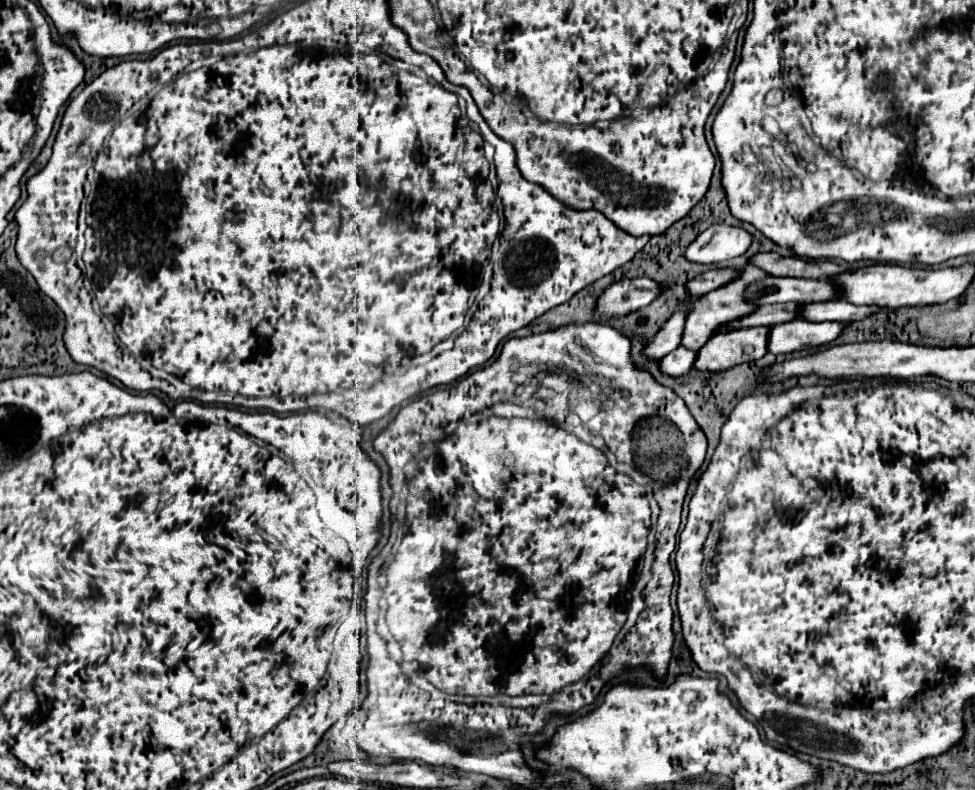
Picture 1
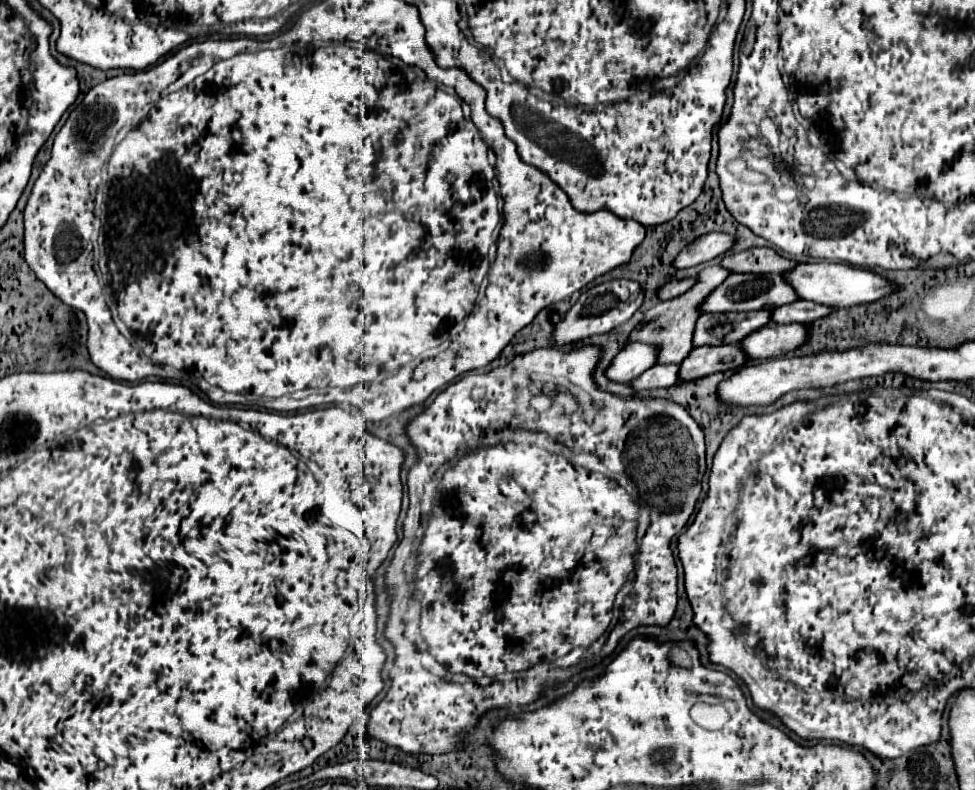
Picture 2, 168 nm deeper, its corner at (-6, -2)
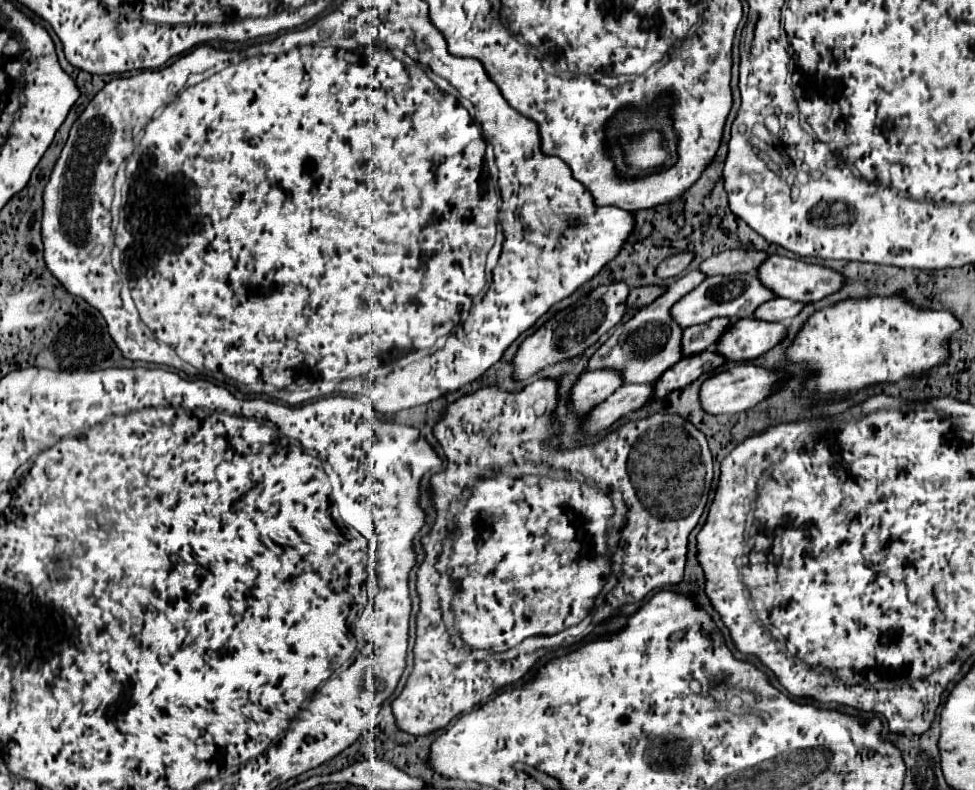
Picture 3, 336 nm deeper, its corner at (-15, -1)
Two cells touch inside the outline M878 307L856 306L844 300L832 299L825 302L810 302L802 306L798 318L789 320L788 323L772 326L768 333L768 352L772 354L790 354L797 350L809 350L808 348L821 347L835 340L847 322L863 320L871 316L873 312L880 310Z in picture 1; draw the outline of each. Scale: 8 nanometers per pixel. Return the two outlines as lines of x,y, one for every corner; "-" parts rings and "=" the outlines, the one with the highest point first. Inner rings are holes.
832,299
825,302
810,302
802,306
798,313
799,319
812,322
855,322
871,316
873,312
880,310
878,307
856,306
844,300
=
789,320
772,326
768,333
768,352
790,354
797,350
821,347
835,340
843,332
845,323

